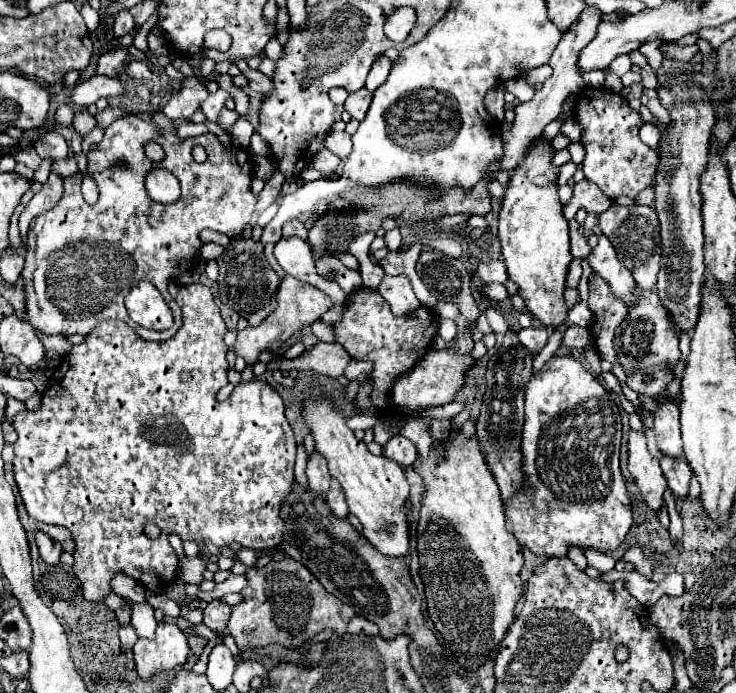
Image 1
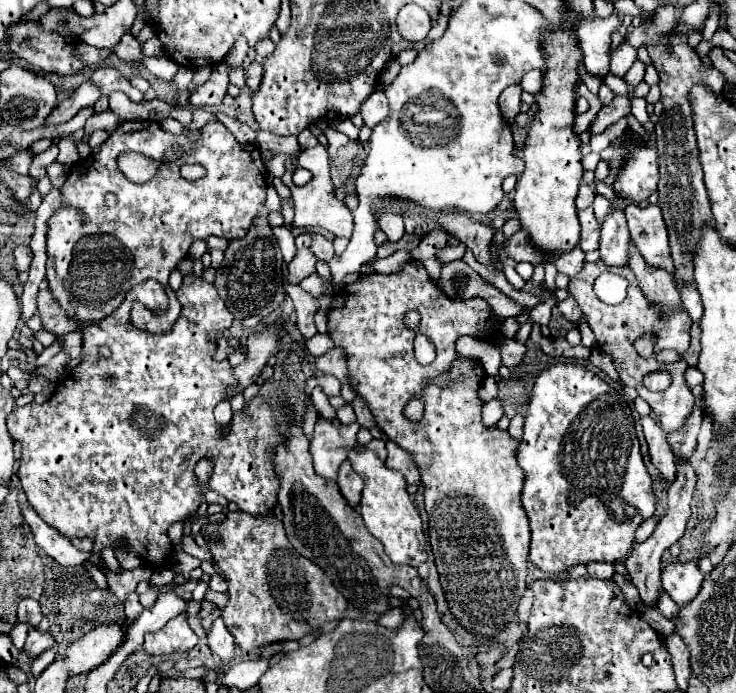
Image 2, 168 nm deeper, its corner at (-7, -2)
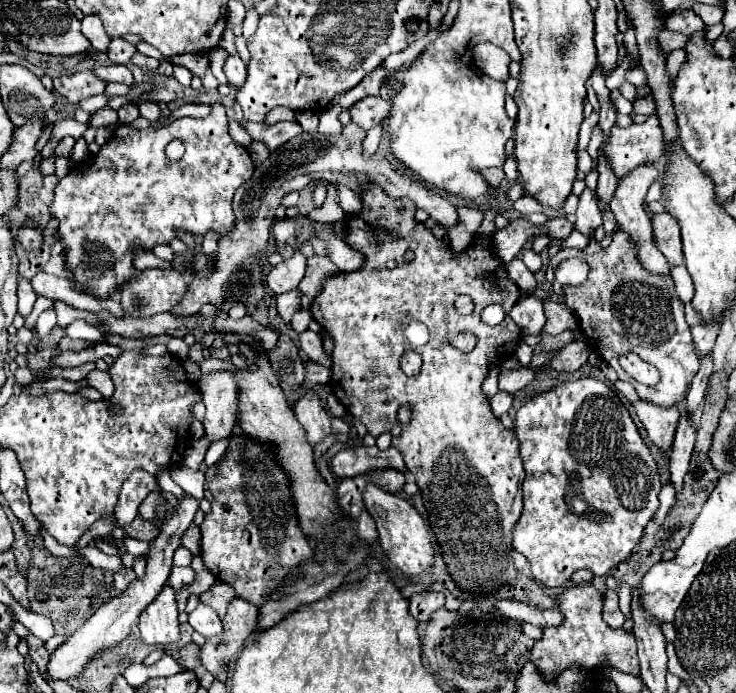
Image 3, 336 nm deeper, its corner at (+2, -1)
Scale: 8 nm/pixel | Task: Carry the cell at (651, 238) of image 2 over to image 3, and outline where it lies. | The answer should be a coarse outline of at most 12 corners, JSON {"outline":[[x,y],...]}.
{"outline":[[669,213],[653,217],[657,247],[669,265],[683,263],[679,223]]}

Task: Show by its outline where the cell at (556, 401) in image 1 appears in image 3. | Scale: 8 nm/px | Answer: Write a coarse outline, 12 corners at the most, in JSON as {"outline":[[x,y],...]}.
{"outline":[[615,391],[517,411],[513,549],[563,587],[633,553],[657,463]]}

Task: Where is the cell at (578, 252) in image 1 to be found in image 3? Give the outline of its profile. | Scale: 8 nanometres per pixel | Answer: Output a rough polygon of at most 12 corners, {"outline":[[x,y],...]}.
{"outline":[[595,191],[579,195],[575,229],[589,237],[601,225]]}

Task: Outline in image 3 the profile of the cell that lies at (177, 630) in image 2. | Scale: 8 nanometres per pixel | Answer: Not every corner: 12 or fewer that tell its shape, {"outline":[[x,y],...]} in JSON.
{"outline":[[171,585],[139,615],[147,645],[179,641],[177,605]]}

